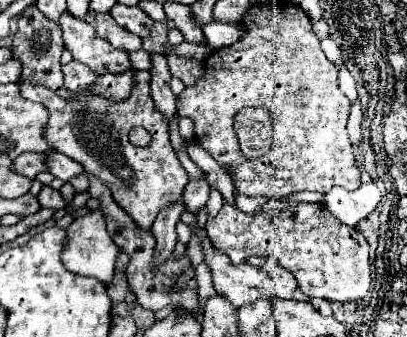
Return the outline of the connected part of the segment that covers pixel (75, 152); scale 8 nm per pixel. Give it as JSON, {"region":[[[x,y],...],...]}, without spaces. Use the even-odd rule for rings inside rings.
{"region":[[[145,71],[145,77],[133,77],[131,95],[119,103],[95,97],[93,93],[65,101],[53,91],[33,85],[25,79],[21,79],[21,95],[25,99],[39,101],[49,109],[45,139],[51,143],[51,147],[81,163],[87,173],[93,173],[105,181],[115,203],[135,221],[141,231],[151,231],[153,219],[159,215],[159,211],[181,201],[189,177],[173,153],[163,115],[153,107],[149,71]],[[133,125],[141,125],[151,133],[153,139],[147,147],[135,147],[129,143],[127,133]]]}

